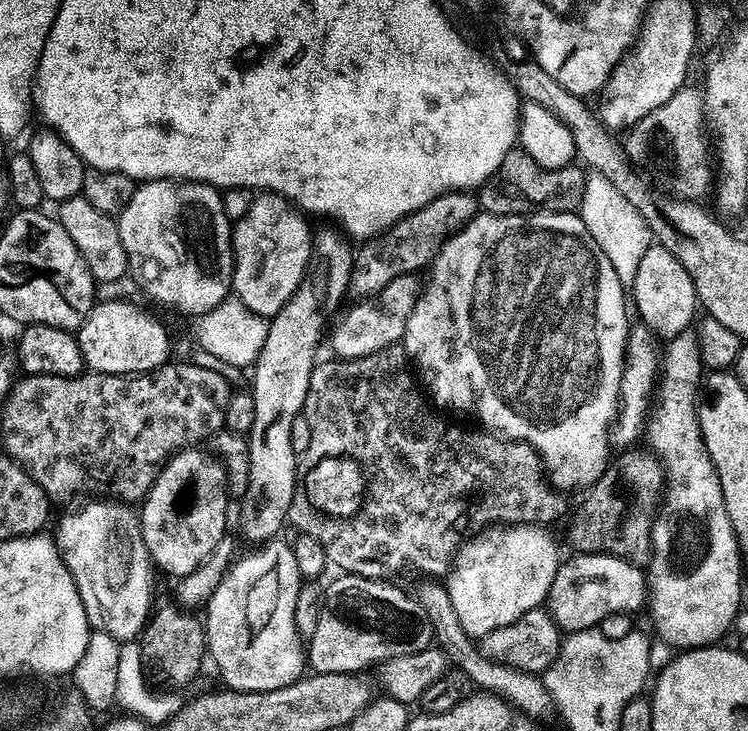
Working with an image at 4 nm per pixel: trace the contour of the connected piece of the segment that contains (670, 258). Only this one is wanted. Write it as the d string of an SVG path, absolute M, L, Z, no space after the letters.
M659 242L653 243L643 254L638 265L637 277L634 278L630 287L630 296L631 299L632 296L636 299L636 308L640 311L639 319L651 332L655 332L657 337L671 338L687 332L693 327L694 321L697 319L698 301L694 282L690 278L690 274L686 274L686 266L682 266L682 262L678 262L678 258L674 258L674 254L670 254L670 250L666 250Z

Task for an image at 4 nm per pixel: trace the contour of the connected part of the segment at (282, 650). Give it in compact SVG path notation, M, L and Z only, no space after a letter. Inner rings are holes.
M273 538L257 547L257 552L241 555L206 603L206 652L234 692L269 692L290 686L306 668L302 637L294 622L302 577L291 543L282 541Z

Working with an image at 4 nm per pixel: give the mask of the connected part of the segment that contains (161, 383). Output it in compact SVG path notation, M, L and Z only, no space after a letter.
M169 362L154 369L153 372L137 372L134 376L115 376L105 372L87 371L78 376L29 376L25 375L19 379L12 389L11 395L5 401L4 418L2 420L2 432L4 434L3 451L7 455L15 458L32 477L42 486L42 490L47 494L49 501L68 500L75 492L80 492L84 488L84 476L92 484L97 484L100 488L109 488L109 493L121 498L126 502L140 502L147 496L148 491L160 473L160 469L176 455L177 452L203 445L203 440L215 437L216 433L224 428L224 411L228 405L230 395L230 383L222 375L214 370L206 370L203 366L194 365L191 362L185 364L175 364Z

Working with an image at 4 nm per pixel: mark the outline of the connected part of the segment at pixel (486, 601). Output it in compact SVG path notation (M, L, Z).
M520 524L505 527L497 536L485 535L473 539L459 551L454 569L446 577L450 603L461 622L463 630L476 642L490 634L490 630L498 630L498 626L510 626L526 610L541 607L547 601L548 591L554 582L554 574L560 569L562 555L556 549L549 529L544 526Z

